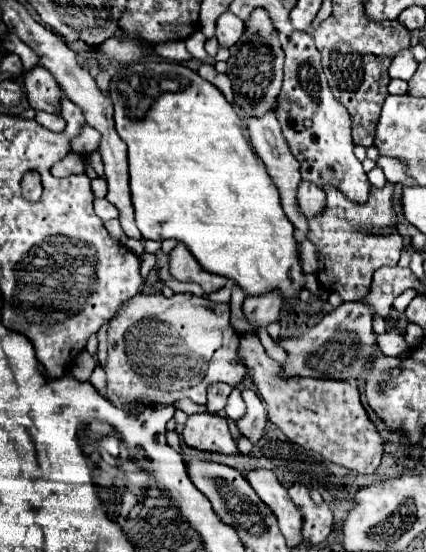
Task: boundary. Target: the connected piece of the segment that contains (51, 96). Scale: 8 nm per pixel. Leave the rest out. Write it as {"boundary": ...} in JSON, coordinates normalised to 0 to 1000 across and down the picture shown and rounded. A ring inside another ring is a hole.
{"boundary":[[[85,121],[80,129],[56,136],[61,154],[61,176],[80,201],[108,201],[108,205],[141,205],[141,179],[146,161],[127,136],[108,129],[103,121]]]}

